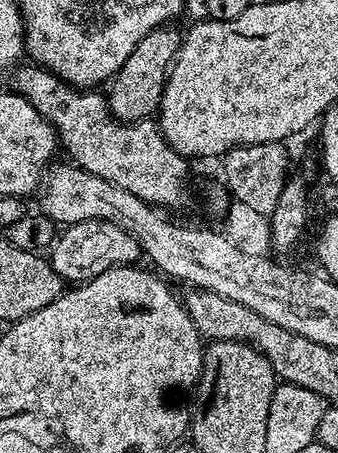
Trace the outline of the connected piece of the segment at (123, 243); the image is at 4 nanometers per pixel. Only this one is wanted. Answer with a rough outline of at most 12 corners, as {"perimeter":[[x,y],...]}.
{"perimeter":[[107,219],[71,223],[51,248],[73,285],[136,264],[136,237]]}

